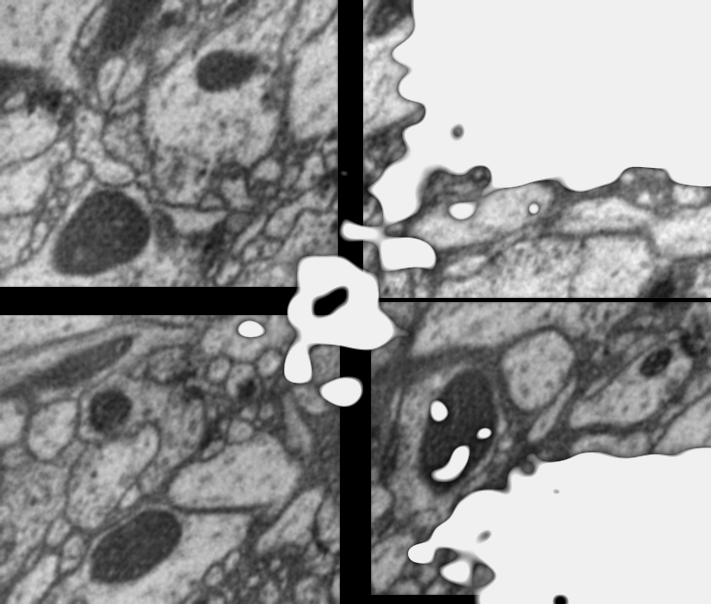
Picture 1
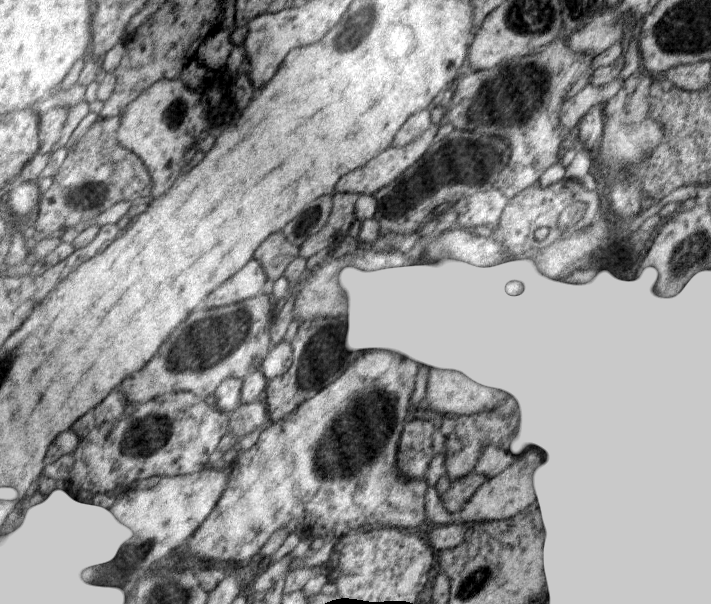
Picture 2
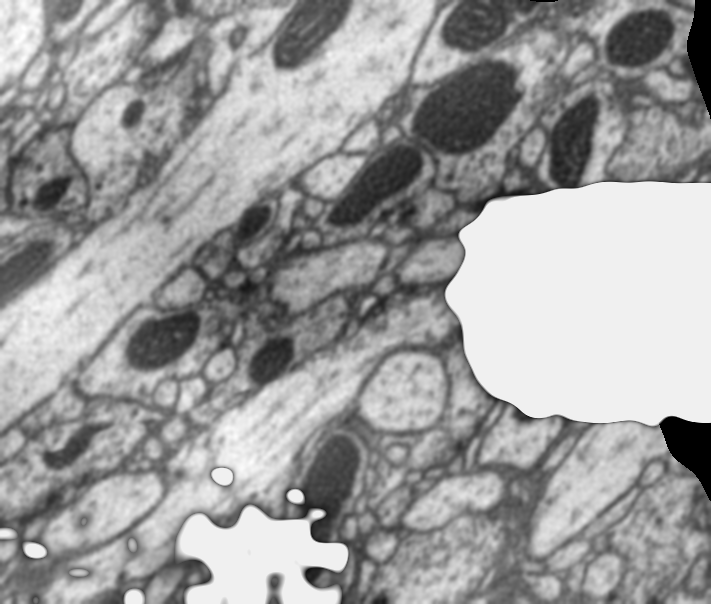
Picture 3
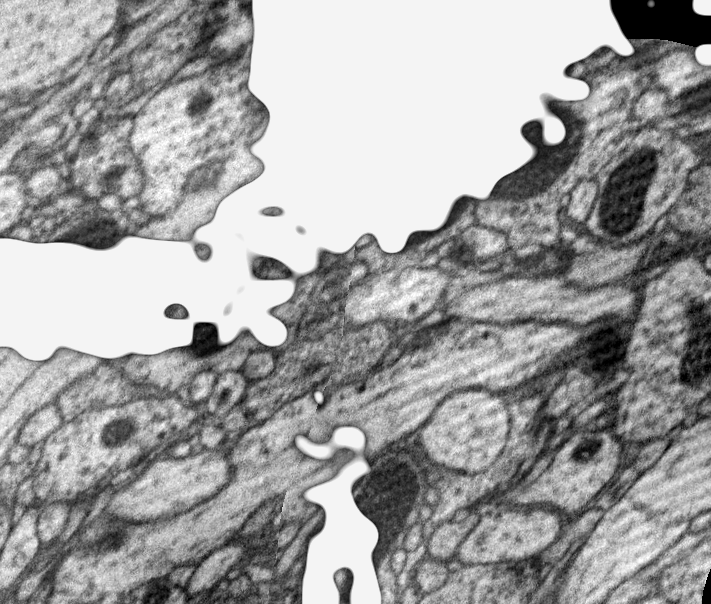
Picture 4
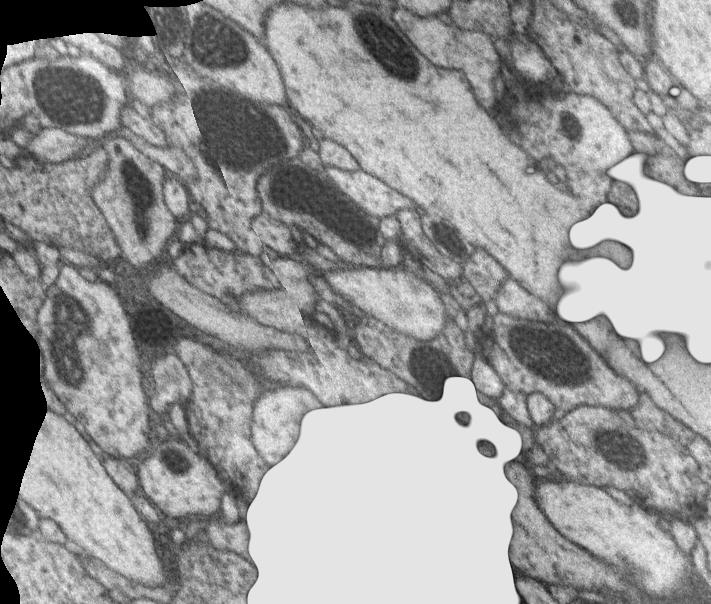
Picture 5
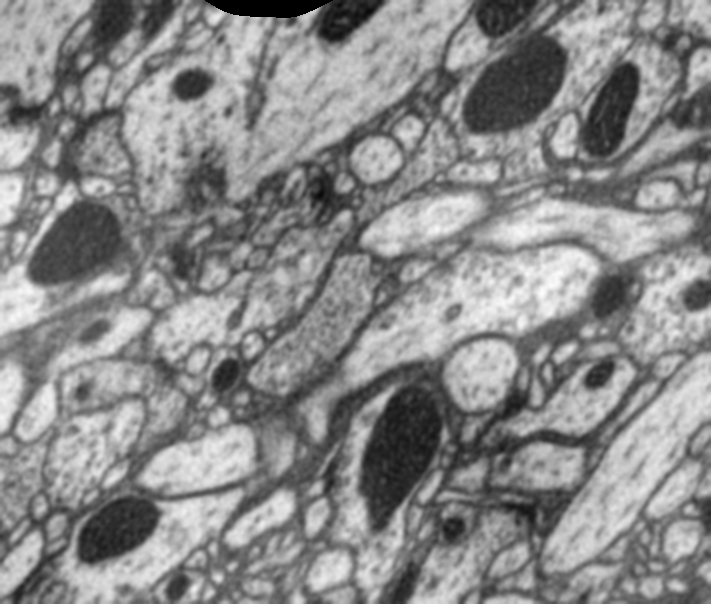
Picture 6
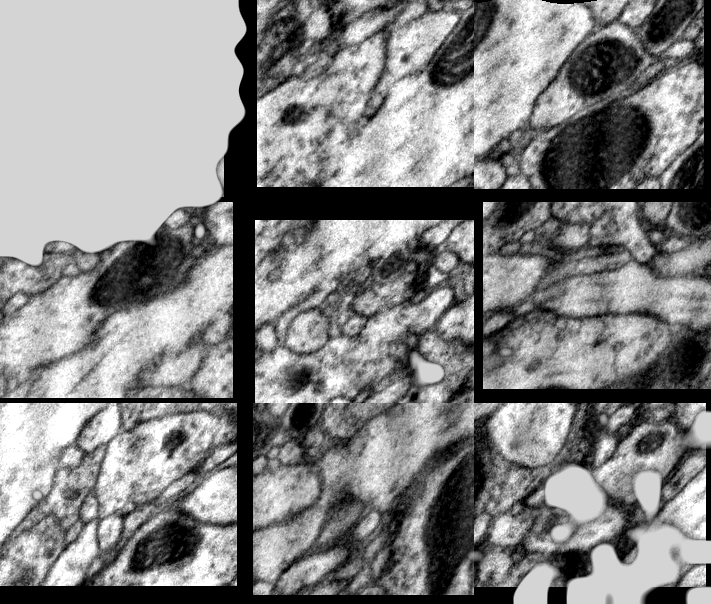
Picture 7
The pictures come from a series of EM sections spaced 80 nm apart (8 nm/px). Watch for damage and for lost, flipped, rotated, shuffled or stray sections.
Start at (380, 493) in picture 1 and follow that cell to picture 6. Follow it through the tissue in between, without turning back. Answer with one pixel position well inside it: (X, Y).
(316, 515)

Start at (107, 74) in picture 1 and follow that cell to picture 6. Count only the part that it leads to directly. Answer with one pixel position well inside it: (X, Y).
(93, 85)

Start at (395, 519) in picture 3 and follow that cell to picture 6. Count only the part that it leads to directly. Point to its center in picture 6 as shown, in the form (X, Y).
(466, 478)

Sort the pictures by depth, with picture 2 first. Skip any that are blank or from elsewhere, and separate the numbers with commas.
2, 5, 3, 4, 7, 6, 1

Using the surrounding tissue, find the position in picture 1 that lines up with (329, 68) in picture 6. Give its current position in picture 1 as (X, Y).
(367, 70)

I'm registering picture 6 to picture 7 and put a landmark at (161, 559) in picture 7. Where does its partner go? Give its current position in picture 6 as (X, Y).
(111, 544)

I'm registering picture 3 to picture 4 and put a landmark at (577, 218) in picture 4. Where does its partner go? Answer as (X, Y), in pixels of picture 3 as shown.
(528, 168)

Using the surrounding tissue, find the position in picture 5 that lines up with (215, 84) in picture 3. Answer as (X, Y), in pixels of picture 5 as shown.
(477, 96)

